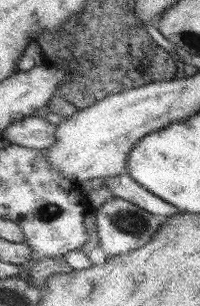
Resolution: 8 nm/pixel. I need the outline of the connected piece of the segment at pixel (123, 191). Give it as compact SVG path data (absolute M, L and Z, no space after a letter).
M125 172L115 177L104 178L103 184L107 184L115 198L128 201L158 218L165 219L178 214L177 207L169 205L165 200L149 193L144 187L135 183Z

